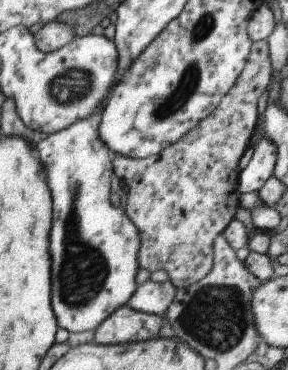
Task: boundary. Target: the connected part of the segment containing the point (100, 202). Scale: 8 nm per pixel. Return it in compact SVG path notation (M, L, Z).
M107 99L88 117L74 122L63 130L50 134L35 145L37 158L44 164L47 182L52 194L52 222L51 228L51 288L53 288L53 312L57 314L59 327L70 333L79 331L93 331L116 308L128 304L138 287L135 282L137 270L140 266L137 260L140 234L133 221L121 208L115 208L109 202L111 196L111 178L113 178L112 150L102 141L99 134L102 114Z

